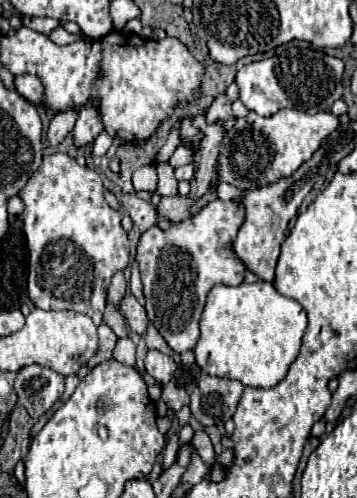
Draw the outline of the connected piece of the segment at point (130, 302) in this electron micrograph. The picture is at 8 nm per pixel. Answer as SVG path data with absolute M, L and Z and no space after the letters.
M127 295L125 297L125 303L121 303L119 311L125 315L129 327L139 333L139 335L145 335L147 333L147 327L149 327L149 319L147 319L147 313L145 313L145 307L133 297L133 295Z

